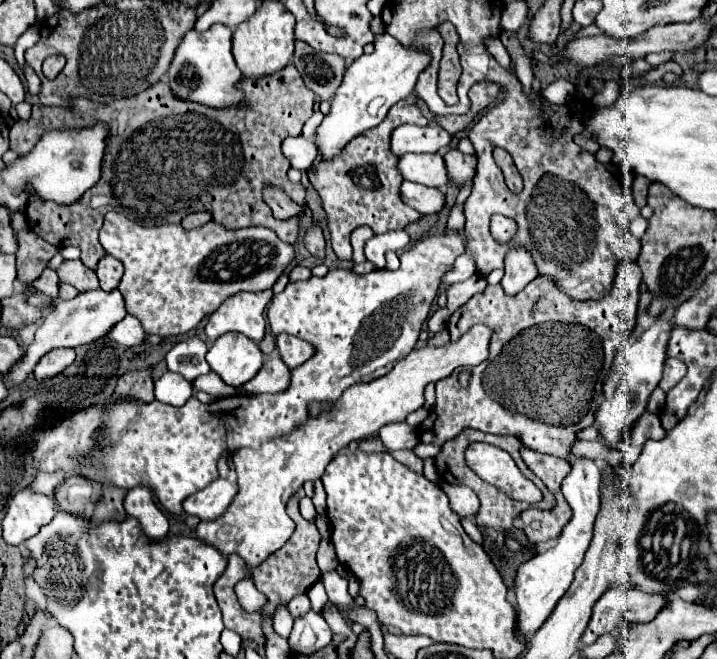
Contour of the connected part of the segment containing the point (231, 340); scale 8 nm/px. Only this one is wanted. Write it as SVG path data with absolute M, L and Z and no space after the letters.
M228 333L214 341L206 353L206 361L224 383L238 389L260 371L264 357L256 343L240 333Z

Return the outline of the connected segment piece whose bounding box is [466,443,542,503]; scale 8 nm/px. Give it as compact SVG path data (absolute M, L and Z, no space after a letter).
M472 443L466 449L466 463L478 477L502 489L512 499L526 503L542 501L542 491L518 471L506 451L488 443Z

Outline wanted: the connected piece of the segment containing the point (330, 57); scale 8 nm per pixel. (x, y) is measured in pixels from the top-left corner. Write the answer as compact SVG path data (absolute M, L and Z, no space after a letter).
M300 41L300 51L294 51L294 65L304 75L304 83L322 101L332 101L346 71L346 59L334 53L318 53L308 43Z

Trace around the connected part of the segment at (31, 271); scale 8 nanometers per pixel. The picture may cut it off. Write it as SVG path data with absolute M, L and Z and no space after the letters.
M24 227L18 233L18 253L16 253L16 267L18 267L18 281L30 285L36 281L42 271L48 267L48 261L58 253L48 241L40 239L32 229Z

